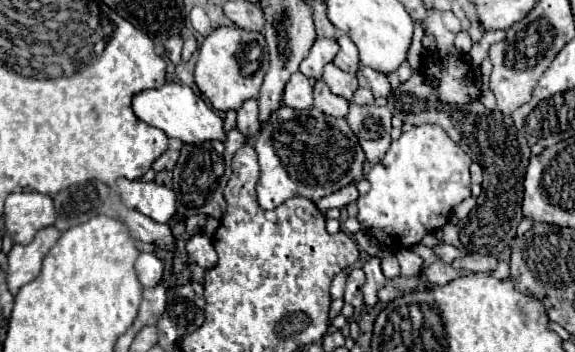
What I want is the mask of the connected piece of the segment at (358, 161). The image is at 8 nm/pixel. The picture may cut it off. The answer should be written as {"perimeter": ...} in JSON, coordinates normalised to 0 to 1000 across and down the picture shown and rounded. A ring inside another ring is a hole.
{"perimeter":[[[489,295],[464,358],[450,369],[443,426],[450,438],[454,500],[447,523],[447,574],[471,597],[510,557],[551,574],[631,506],[635,432],[600,335],[579,335],[551,307],[513,313]]]}

